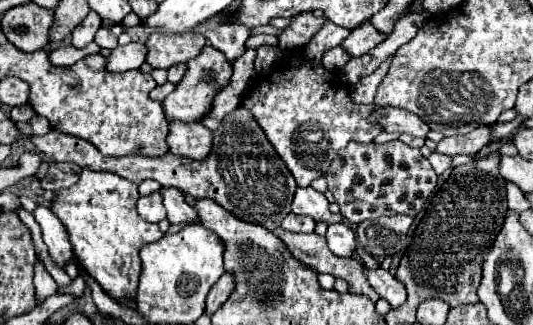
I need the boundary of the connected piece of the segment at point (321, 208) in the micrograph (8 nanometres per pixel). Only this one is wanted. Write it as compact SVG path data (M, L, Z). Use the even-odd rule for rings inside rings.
M312 186L308 188L298 188L296 190L296 196L294 196L294 202L292 202L292 212L294 214L304 214L304 216L310 216L314 218L316 222L326 222L326 224L332 224L332 222L342 222L344 216L342 214L332 214L328 210L328 200L322 192L316 192Z

